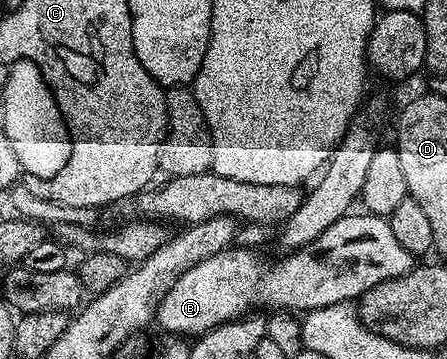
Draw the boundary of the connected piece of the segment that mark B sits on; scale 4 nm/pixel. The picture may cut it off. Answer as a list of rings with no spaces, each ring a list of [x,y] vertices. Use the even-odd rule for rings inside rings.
[[[351,212],[336,220],[332,228],[324,228],[324,232],[320,232],[315,242],[309,242],[299,250],[287,253],[283,262],[262,263],[260,255],[262,254],[253,249],[227,248],[188,268],[174,281],[158,303],[157,325],[162,325],[170,336],[201,336],[226,322],[247,317],[253,311],[250,310],[253,306],[258,312],[309,312],[325,306],[341,306],[361,298],[364,292],[376,288],[376,284],[384,284],[384,280],[404,276],[416,265],[415,255],[397,242],[389,221],[365,212]]]

